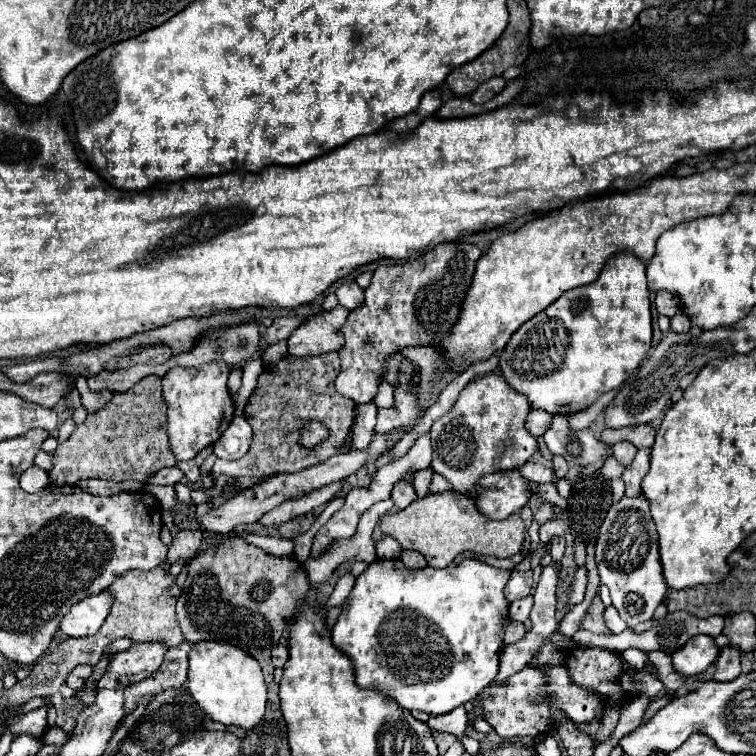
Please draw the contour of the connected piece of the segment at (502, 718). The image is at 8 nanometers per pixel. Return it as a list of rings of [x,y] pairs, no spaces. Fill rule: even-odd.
[[[526,665],[522,671],[510,675],[502,687],[486,687],[486,691],[480,691],[478,699],[482,705],[484,719],[494,727],[494,731],[504,737],[536,737],[544,735],[552,729],[552,719],[550,719],[550,705],[548,703],[536,703],[538,699],[538,689],[544,687],[544,671],[540,667],[530,667]]]

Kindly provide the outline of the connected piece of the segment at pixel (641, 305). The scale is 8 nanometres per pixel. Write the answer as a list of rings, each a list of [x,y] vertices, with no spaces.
[[[624,251],[614,253],[594,283],[566,291],[512,335],[500,353],[502,375],[516,391],[528,397],[532,409],[544,409],[550,415],[582,411],[592,405],[600,393],[620,387],[630,373],[638,369],[652,343],[650,291],[644,269],[646,265],[638,257]]]

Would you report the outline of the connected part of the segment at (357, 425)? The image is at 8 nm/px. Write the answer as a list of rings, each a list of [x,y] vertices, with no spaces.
[[[374,402],[360,404],[355,408],[356,415],[352,426],[352,447],[359,450],[368,449],[373,438],[373,430],[377,420],[377,406]]]

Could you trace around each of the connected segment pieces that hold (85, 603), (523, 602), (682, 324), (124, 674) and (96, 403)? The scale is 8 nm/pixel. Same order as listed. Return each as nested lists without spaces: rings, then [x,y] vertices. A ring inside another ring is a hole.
[[[102,591],[94,597],[86,597],[80,603],[74,603],[74,607],[70,607],[70,611],[60,623],[60,631],[68,637],[94,635],[108,617],[110,607],[112,607],[110,591]]]
[[[532,595],[514,601],[514,603],[510,605],[510,617],[512,617],[514,621],[526,621],[528,615],[530,615],[530,609],[532,609]]]
[[[676,313],[672,319],[670,319],[670,329],[676,331],[676,333],[686,333],[690,331],[690,319],[686,313]]]
[[[132,643],[126,651],[114,653],[106,673],[98,681],[98,689],[114,689],[118,685],[132,685],[150,677],[162,663],[168,647],[162,643]]]
[[[80,375],[75,380],[75,387],[82,399],[82,407],[86,409],[86,413],[96,413],[98,409],[102,409],[112,397],[114,393],[108,391],[108,389],[100,389],[100,391],[91,391],[87,385],[87,378],[84,375]]]

